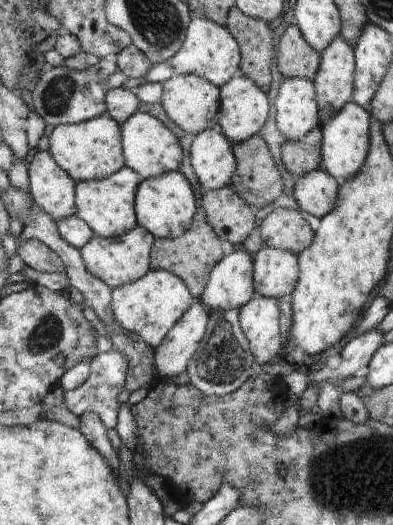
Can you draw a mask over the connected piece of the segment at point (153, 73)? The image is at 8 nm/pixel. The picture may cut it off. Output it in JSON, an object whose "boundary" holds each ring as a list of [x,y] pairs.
{"boundary":[[[191,16],[185,41],[179,51],[167,61],[152,66],[141,85],[153,82],[163,83],[178,75],[195,74],[220,88],[224,83],[240,74],[240,59],[240,47],[226,26],[221,26],[201,16]]]}

